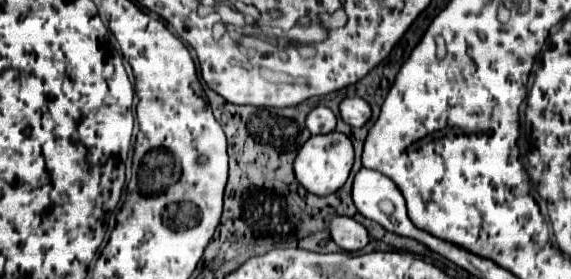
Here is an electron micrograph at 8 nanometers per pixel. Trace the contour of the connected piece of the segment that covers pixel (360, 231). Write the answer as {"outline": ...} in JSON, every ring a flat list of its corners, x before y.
{"outline":[[335,216,329,224,329,234,333,242,345,252,357,252,369,242,365,226,349,216]]}

